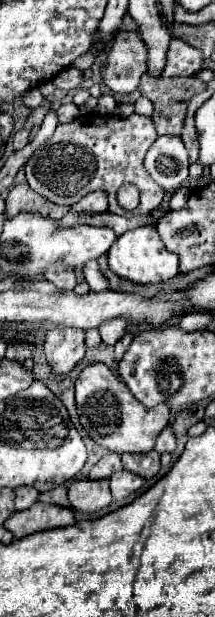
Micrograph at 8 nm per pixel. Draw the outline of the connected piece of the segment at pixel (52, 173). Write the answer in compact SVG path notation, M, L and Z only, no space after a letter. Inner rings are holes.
M137 113L129 117L81 115L73 123L57 125L53 137L33 153L23 169L29 187L53 203L75 205L87 193L103 189L109 195L111 213L123 217L149 215L165 195L165 191L143 169L143 157L155 139L157 131L151 117ZM123 185L135 185L139 189L141 201L133 211L127 211L117 203L117 191Z

